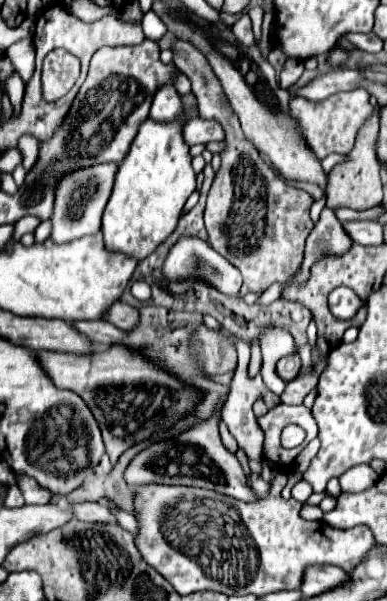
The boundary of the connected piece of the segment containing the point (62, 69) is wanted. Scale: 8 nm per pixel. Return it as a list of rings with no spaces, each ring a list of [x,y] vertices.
[[[63,49],[49,52],[43,60],[41,84],[43,96],[48,102],[54,102],[67,94],[75,80],[79,78],[79,60]]]

